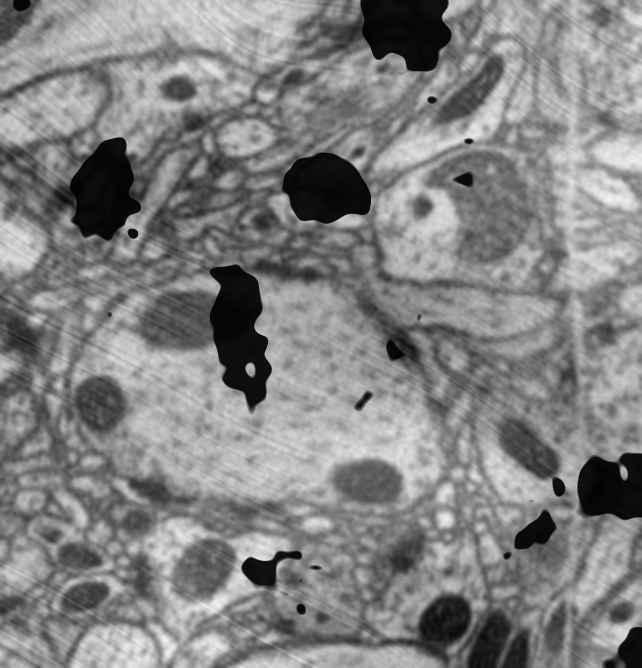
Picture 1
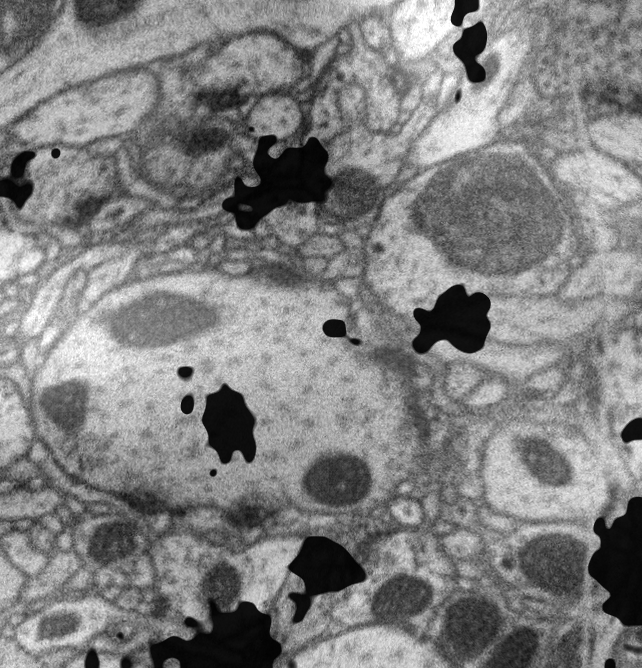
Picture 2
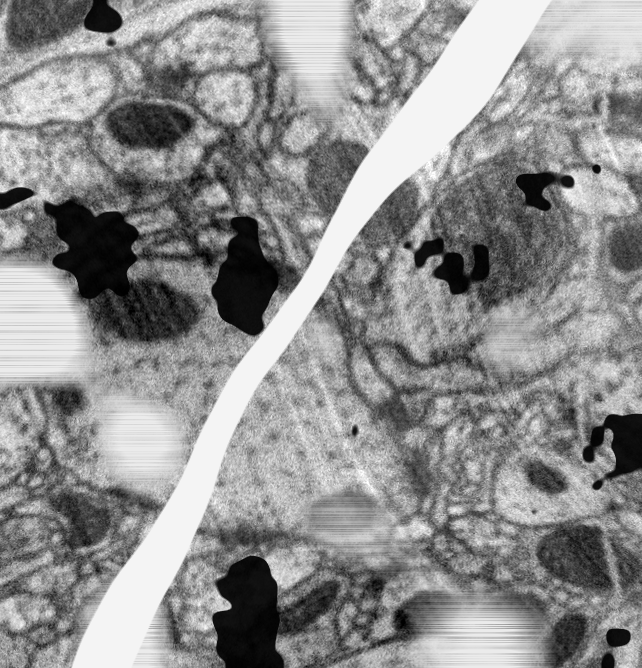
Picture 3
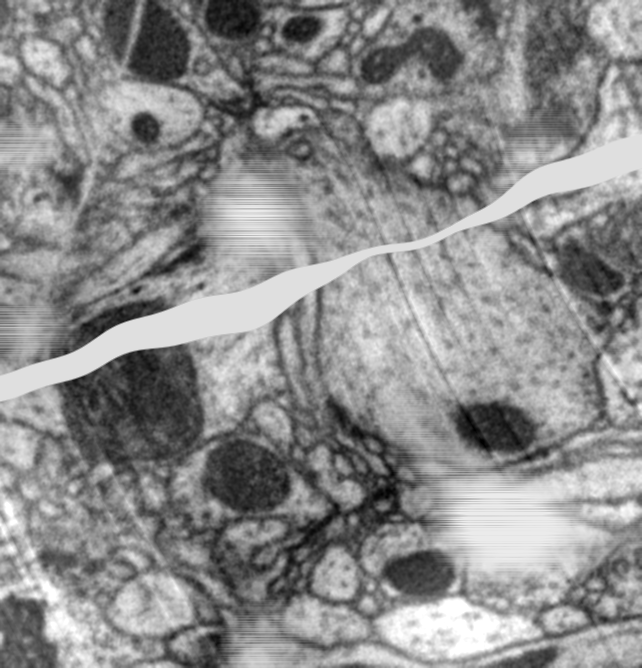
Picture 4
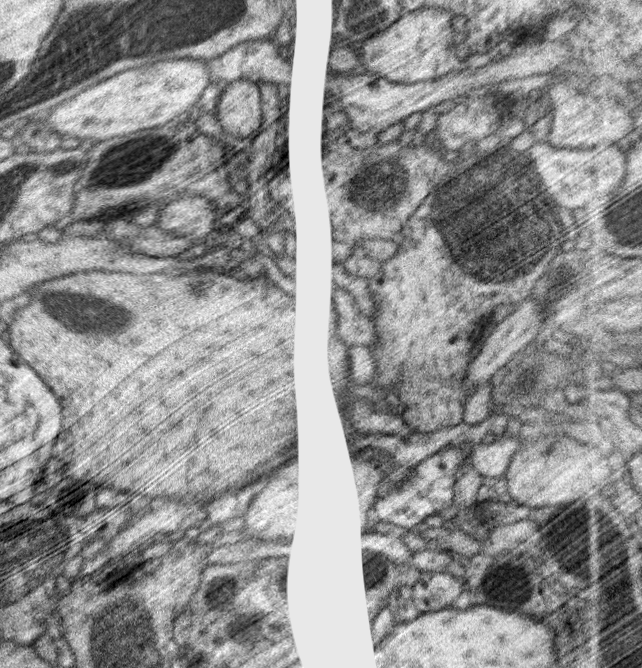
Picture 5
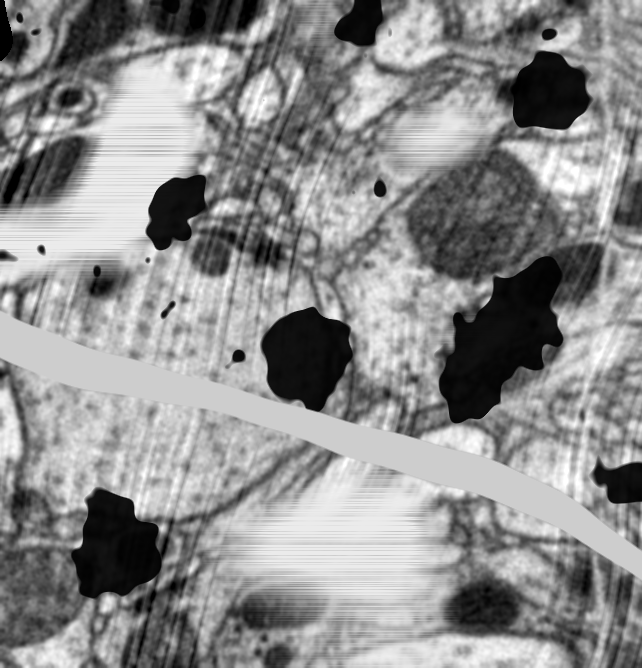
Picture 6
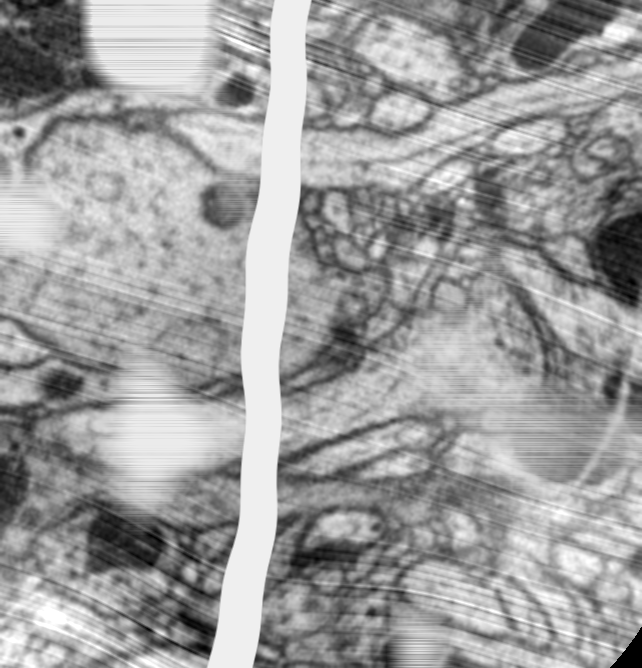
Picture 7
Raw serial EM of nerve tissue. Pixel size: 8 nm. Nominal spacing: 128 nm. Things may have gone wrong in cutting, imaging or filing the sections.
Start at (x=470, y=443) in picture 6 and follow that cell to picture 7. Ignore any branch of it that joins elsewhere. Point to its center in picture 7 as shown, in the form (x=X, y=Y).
(x=336, y=531)

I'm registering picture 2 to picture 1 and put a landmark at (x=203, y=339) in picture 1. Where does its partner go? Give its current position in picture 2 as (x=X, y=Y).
(x=189, y=337)

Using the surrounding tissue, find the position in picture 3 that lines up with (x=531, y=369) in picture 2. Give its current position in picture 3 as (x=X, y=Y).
(x=513, y=393)

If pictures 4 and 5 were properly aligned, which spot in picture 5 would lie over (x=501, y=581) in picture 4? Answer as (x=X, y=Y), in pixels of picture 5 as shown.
(x=37, y=175)

